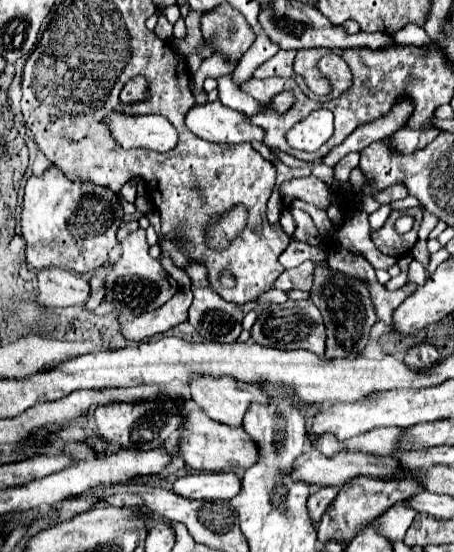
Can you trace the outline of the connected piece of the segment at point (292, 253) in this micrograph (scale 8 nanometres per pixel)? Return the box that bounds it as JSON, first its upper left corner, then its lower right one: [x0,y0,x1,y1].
[280,241,326,267]

